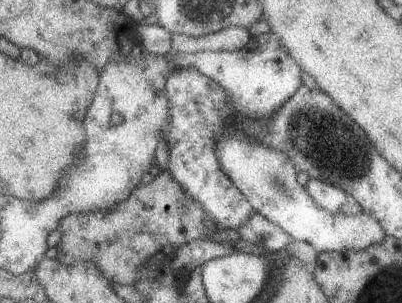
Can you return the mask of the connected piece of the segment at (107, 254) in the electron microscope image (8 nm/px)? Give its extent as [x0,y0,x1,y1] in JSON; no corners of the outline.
[55,170,222,286]

